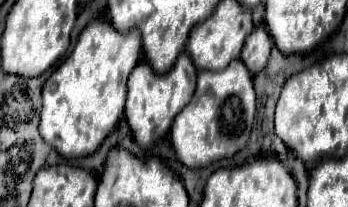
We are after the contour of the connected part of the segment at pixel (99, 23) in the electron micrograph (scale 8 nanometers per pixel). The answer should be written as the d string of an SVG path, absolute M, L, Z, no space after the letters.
M92 20L78 38L76 48L64 60L62 66L52 72L44 84L42 92L42 112L40 112L40 136L64 158L80 158L94 154L104 138L116 128L124 114L127 97L127 82L132 68L140 62L140 34L136 30L120 34L112 24L104 20Z

